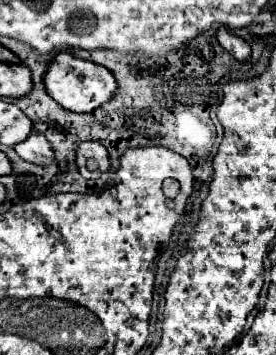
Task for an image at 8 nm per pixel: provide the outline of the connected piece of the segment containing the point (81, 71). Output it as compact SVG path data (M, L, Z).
M59 53L55 57L55 61L49 65L47 73L45 73L45 87L47 93L65 109L75 111L75 113L87 113L93 111L97 107L101 107L103 103L111 101L117 95L117 81L115 75L97 63L79 59L71 53Z

